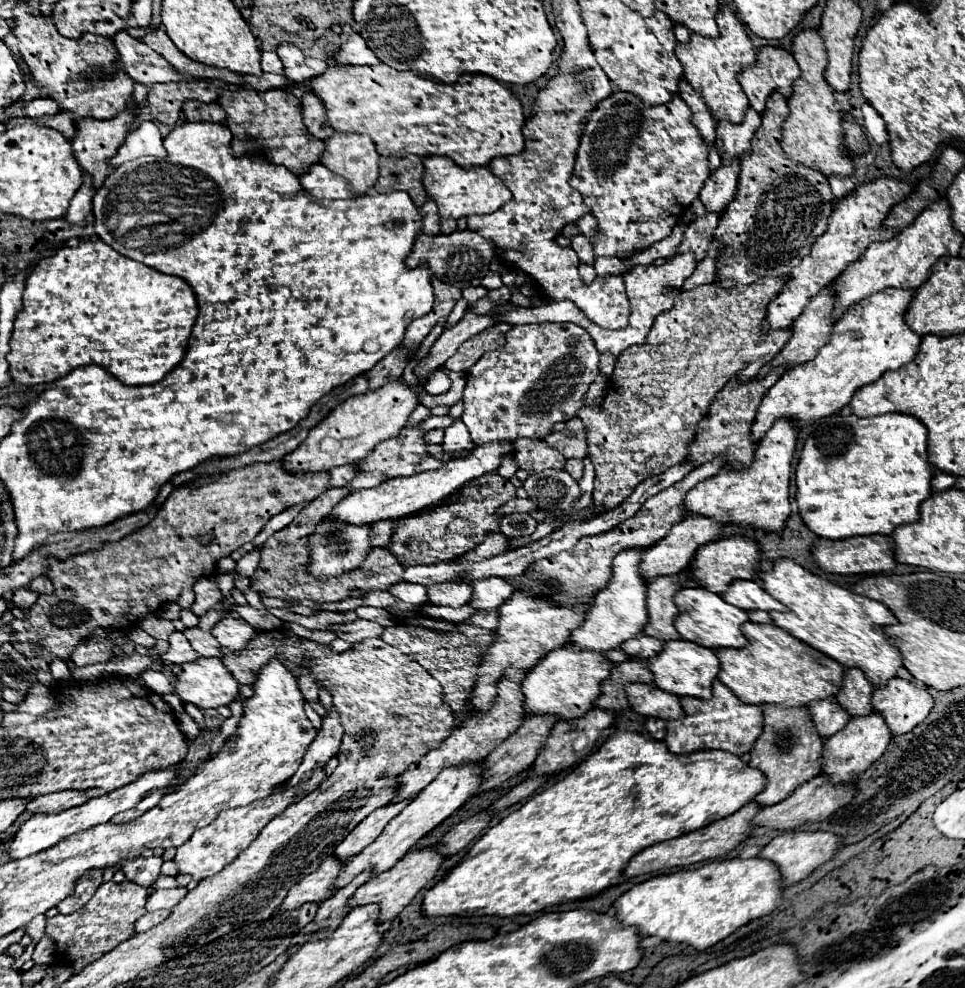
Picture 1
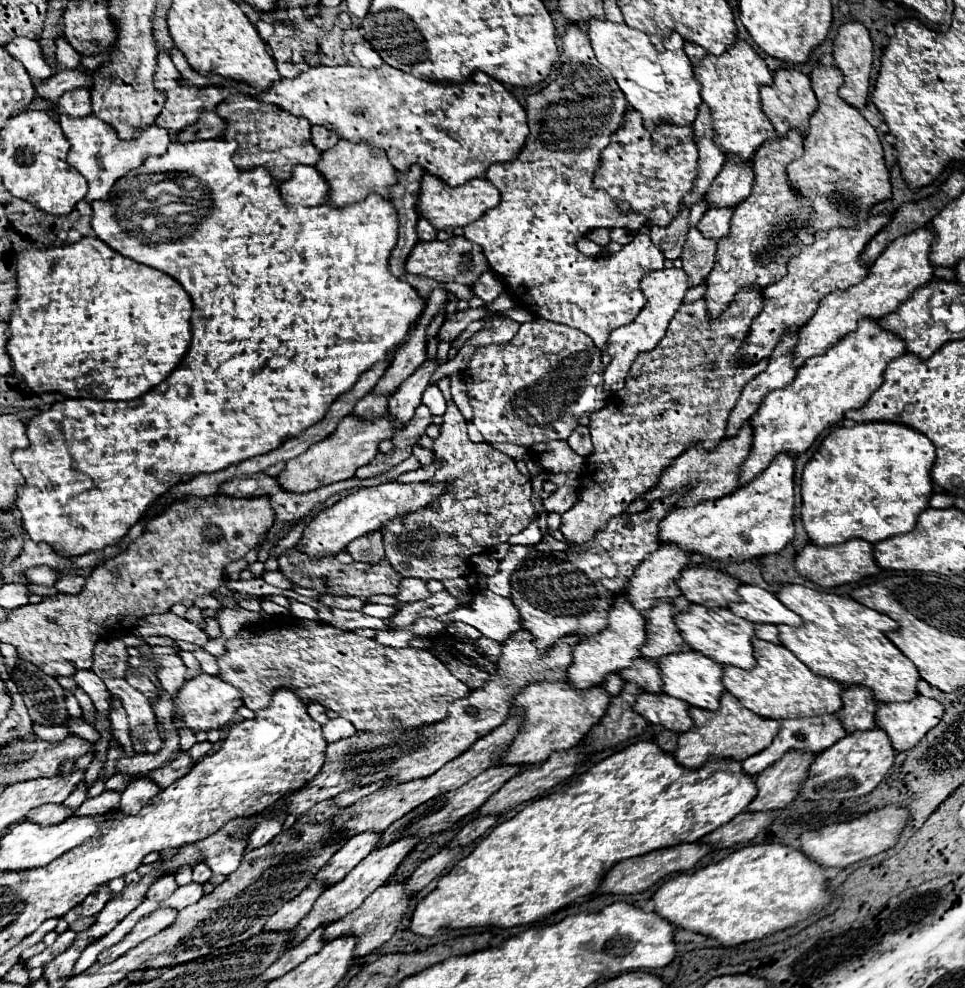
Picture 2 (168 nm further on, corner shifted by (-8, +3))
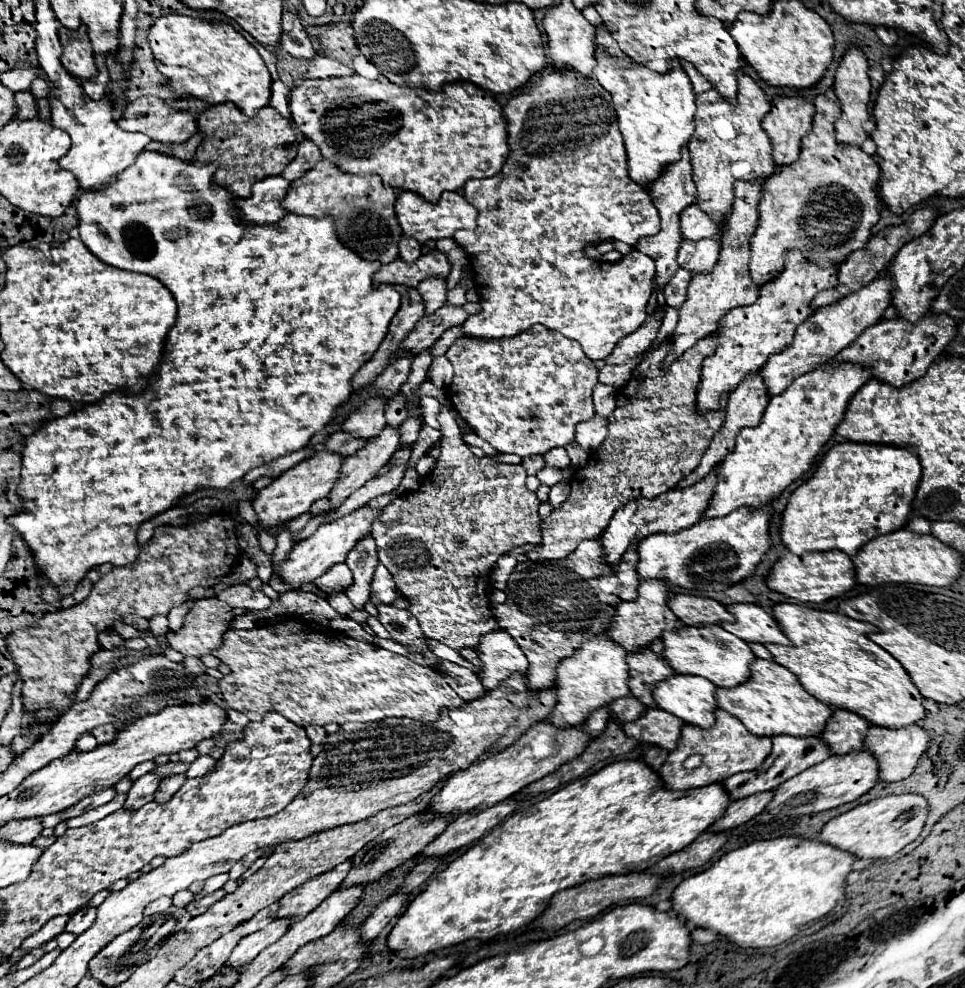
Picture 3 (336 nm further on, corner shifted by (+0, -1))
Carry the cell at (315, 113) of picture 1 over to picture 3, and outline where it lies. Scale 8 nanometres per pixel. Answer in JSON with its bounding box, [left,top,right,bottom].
[281,140,321,180]

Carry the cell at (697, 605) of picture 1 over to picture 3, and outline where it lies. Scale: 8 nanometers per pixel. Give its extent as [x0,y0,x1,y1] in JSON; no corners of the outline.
[663,626,755,688]

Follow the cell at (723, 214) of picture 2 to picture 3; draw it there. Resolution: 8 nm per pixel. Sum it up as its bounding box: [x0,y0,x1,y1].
[677,238,719,274]

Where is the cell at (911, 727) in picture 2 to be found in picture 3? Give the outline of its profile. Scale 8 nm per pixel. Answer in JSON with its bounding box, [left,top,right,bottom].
[863,726,929,784]

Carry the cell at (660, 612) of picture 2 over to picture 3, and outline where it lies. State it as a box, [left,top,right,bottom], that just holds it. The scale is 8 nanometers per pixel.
[627,650,673,708]

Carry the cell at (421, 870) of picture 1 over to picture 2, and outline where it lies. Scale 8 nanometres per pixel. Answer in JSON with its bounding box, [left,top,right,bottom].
[323,882,413,956]

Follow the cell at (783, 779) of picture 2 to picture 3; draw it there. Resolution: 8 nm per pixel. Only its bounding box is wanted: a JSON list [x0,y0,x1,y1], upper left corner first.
[709,792,773,832]

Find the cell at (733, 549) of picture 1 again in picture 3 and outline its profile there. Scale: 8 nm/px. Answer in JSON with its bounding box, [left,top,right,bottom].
[667,594,733,626]

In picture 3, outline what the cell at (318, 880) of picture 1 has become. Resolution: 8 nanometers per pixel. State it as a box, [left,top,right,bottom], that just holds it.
[225,918,289,968]

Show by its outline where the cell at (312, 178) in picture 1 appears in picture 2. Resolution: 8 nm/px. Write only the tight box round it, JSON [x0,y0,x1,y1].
[279,166,331,206]

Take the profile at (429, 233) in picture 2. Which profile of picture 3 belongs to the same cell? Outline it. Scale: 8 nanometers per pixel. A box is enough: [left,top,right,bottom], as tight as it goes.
[399,238,421,262]

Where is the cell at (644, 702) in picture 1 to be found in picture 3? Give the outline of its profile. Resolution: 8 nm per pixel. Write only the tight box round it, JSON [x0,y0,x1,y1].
[623,708,683,750]

